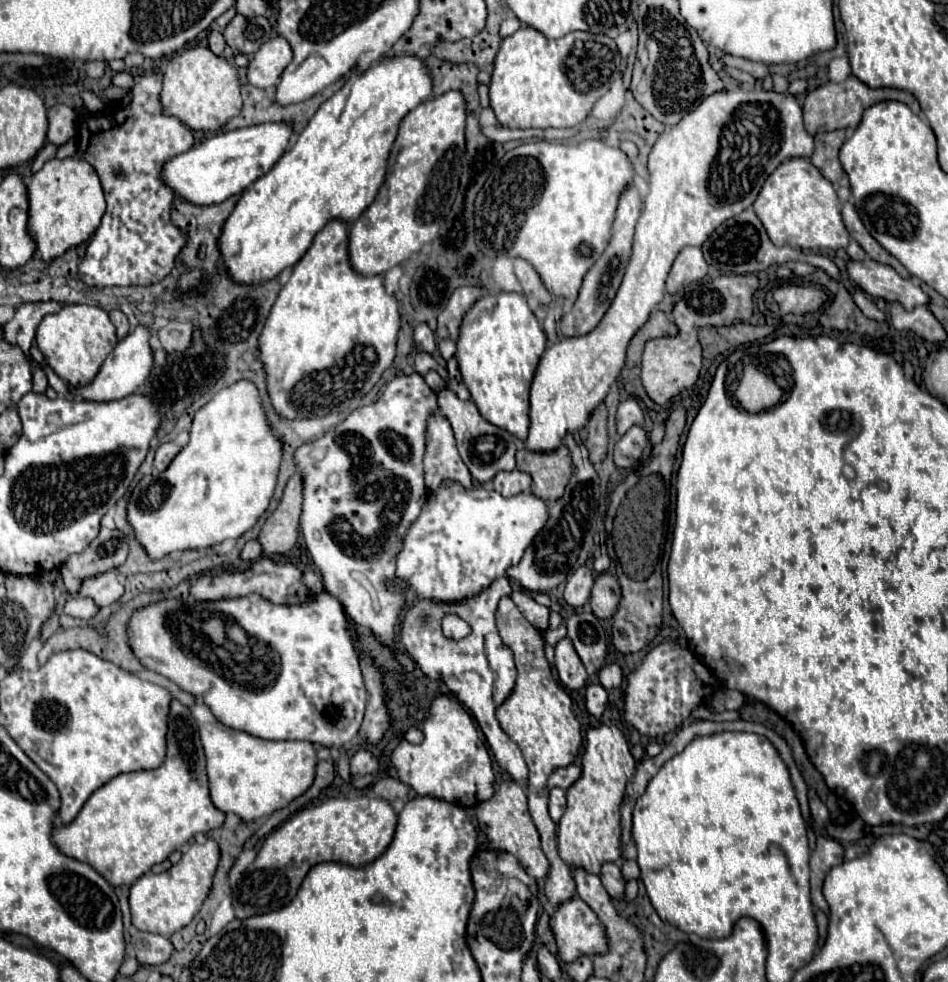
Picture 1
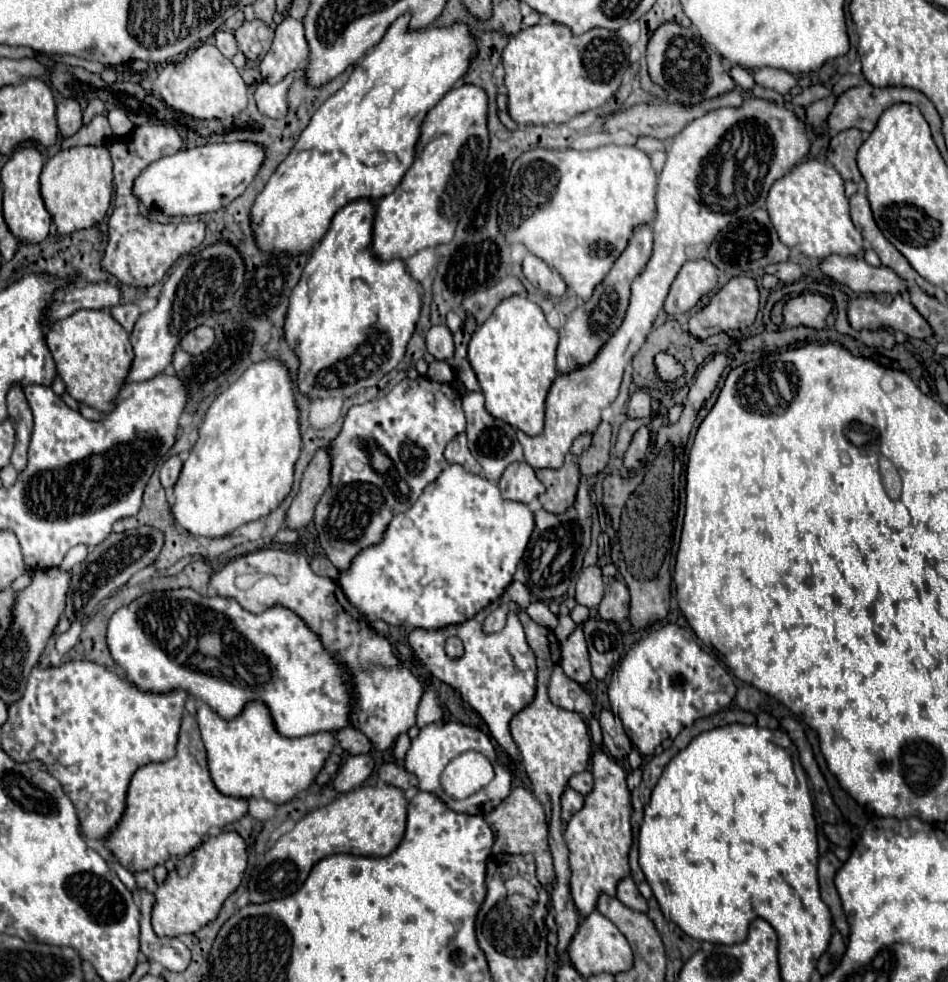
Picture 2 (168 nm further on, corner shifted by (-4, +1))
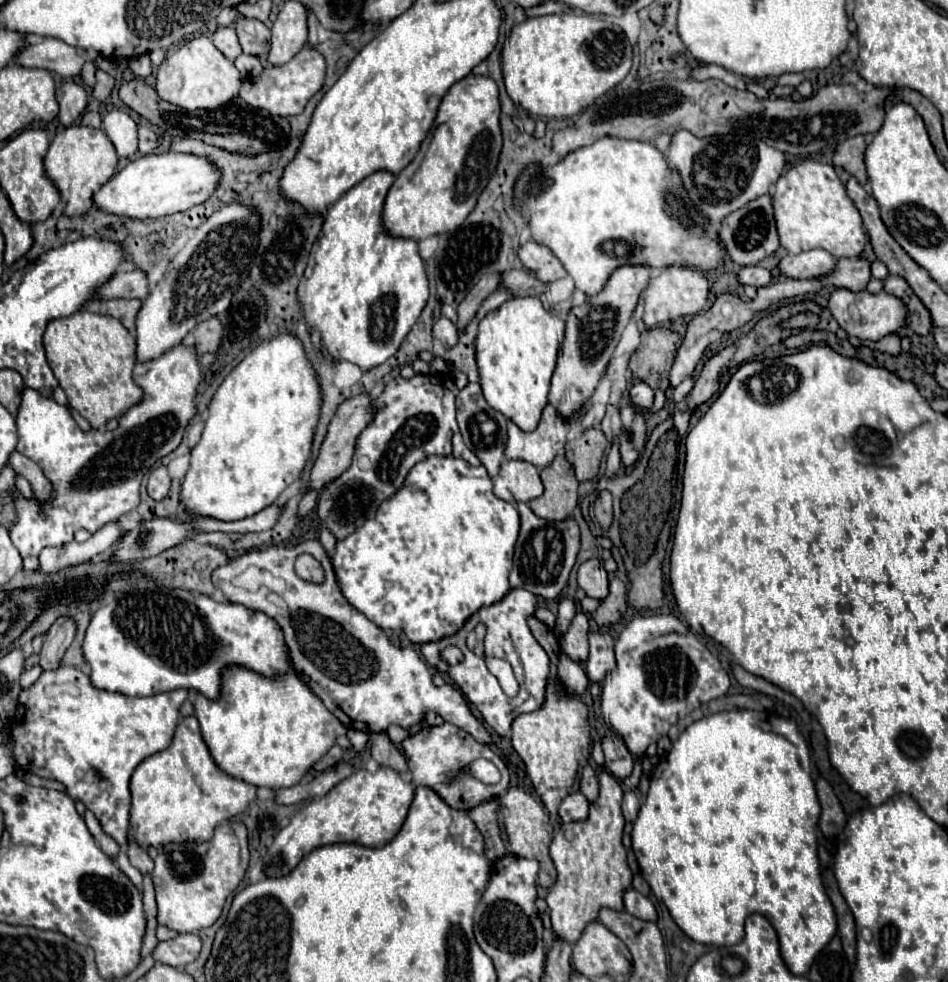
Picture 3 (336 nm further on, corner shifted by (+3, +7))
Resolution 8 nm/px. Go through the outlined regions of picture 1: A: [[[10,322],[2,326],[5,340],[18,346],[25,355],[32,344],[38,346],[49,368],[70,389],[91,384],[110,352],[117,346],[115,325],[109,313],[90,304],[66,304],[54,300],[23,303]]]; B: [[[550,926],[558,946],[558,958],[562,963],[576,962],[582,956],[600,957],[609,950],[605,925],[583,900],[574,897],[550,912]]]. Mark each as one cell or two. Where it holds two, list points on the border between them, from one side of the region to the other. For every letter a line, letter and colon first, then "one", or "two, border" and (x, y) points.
A: two, border (62, 305), (56, 312), (49, 313), (38, 324), (34, 336), (35, 343)
B: one

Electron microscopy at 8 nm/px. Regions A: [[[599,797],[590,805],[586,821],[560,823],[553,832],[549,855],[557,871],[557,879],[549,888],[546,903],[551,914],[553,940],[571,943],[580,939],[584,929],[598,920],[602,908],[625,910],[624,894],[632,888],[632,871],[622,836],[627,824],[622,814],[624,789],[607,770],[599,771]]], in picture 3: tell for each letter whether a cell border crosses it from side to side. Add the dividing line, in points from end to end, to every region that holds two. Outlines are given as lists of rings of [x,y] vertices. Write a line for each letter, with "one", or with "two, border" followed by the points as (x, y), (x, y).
A: one

